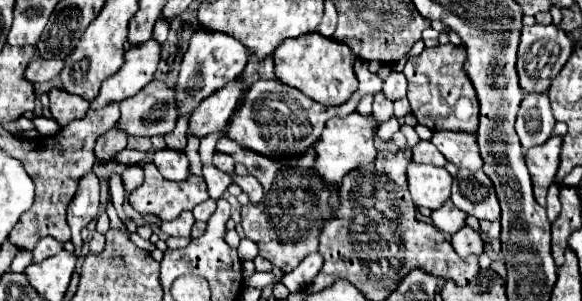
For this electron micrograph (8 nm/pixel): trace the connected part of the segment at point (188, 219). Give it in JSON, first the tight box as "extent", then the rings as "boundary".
{"extent":[161,212,195,238],"boundary":[[[183,212],[179,218],[171,220],[171,222],[161,222],[161,232],[167,236],[185,236],[191,238],[191,226],[193,226],[195,218],[191,212]]]}

